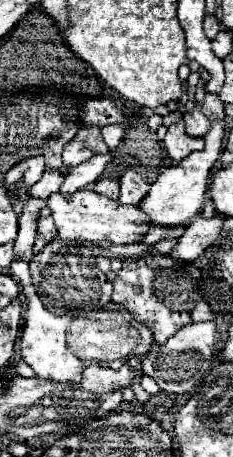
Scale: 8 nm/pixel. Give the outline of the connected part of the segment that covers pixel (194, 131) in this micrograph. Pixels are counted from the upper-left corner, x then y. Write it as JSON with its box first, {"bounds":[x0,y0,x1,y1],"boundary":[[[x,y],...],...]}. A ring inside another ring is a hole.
{"bounds":[184,81,210,137],"boundary":[[[204,81],[196,85],[196,109],[190,113],[184,113],[184,123],[186,123],[186,133],[190,137],[202,137],[206,131],[210,131],[210,119],[204,117],[202,113],[202,101],[204,101]]]}

